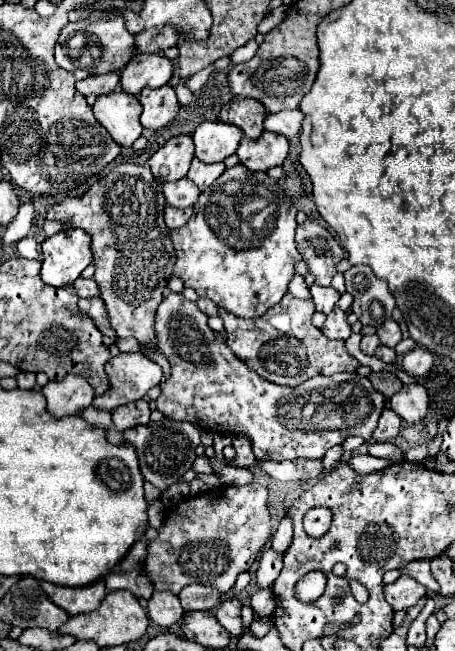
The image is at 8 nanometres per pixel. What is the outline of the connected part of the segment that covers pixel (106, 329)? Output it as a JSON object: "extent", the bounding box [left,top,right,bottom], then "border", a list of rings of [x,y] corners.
{"extent":[78,300,116,338],"border":[[[78,300],[78,308],[84,316],[92,318],[96,328],[104,334],[104,336],[110,336],[110,338],[116,338],[116,332],[110,328],[110,320],[108,320],[108,314],[106,314],[106,306],[102,304],[102,300]]]}

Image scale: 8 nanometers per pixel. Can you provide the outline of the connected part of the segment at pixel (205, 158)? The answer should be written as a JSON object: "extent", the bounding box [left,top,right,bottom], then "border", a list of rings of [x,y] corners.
{"extent":[192,122,244,162],"border":[[[202,122],[192,134],[196,158],[202,162],[222,162],[236,152],[242,138],[244,132],[226,122]]]}

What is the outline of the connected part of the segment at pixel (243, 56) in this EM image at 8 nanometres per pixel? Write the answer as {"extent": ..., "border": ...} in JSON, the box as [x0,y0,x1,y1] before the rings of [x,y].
{"extent":[230,40,258,64],"border":[[[250,40],[248,44],[244,44],[242,48],[236,48],[236,50],[230,54],[230,62],[232,62],[232,64],[238,64],[238,62],[250,60],[250,58],[256,54],[256,48],[258,48],[258,44],[256,44],[254,40]]]}

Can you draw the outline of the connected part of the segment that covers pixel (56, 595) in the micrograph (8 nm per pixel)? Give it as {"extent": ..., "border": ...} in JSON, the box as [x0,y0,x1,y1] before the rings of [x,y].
{"extent":[40,580,106,616],"border":[[[42,580],[40,586],[50,596],[50,600],[54,600],[54,604],[64,608],[70,616],[82,614],[82,612],[92,612],[94,608],[98,608],[98,604],[102,602],[102,598],[106,594],[104,580],[96,580],[94,584],[76,586],[76,588],[58,586],[58,584]]]}

